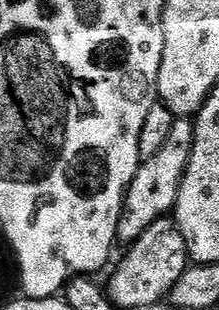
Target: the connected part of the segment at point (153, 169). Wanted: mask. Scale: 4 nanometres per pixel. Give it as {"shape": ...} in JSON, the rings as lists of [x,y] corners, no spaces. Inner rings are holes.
{"shape":[[[176,117],[173,128],[170,130],[164,146],[161,147],[161,152],[140,161],[133,180],[127,186],[123,211],[117,215],[115,223],[115,233],[120,243],[136,242],[141,236],[141,232],[145,232],[145,228],[149,228],[149,224],[153,224],[153,220],[168,217],[174,211],[183,177],[189,168],[189,156],[193,152],[194,143],[194,121],[191,118]]]}

